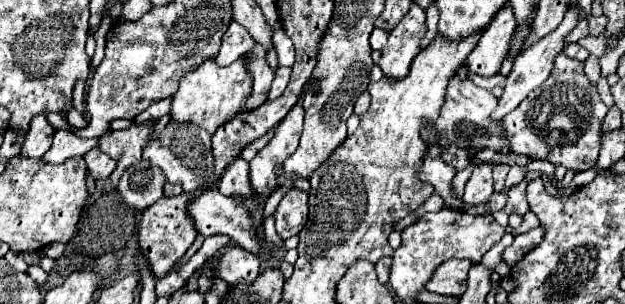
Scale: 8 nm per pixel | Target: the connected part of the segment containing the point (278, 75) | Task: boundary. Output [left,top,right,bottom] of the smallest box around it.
[269,66,291,100]

